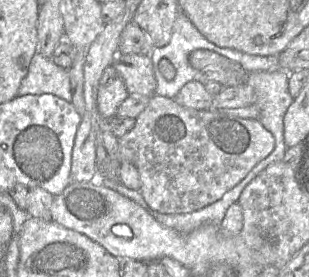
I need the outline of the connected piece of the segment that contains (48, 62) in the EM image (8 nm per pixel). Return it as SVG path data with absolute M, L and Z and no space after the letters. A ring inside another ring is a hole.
M36 52L18 89L17 97L29 94L52 94L72 102L68 70L56 65L51 58Z

